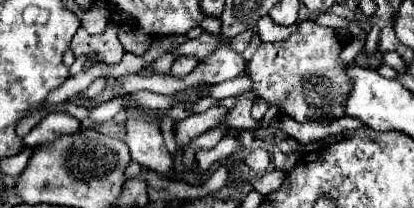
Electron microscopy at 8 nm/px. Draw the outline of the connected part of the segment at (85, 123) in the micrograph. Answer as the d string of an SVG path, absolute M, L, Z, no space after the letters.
M49 112L25 138L23 144L25 146L35 146L35 144L43 144L43 140L55 140L55 136L59 136L59 132L77 132L79 128L93 128L99 130L99 125L91 122L87 118L82 121L65 114L65 112Z

